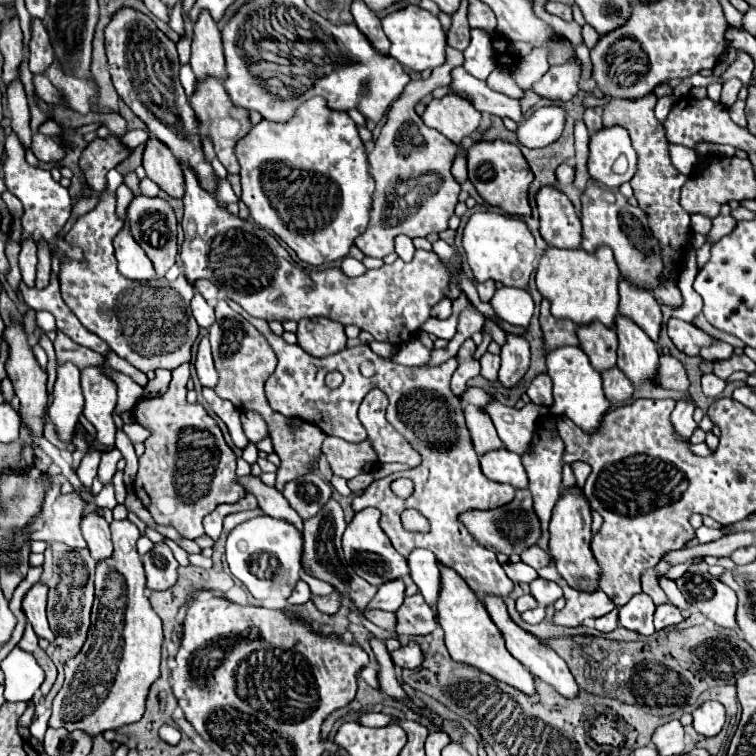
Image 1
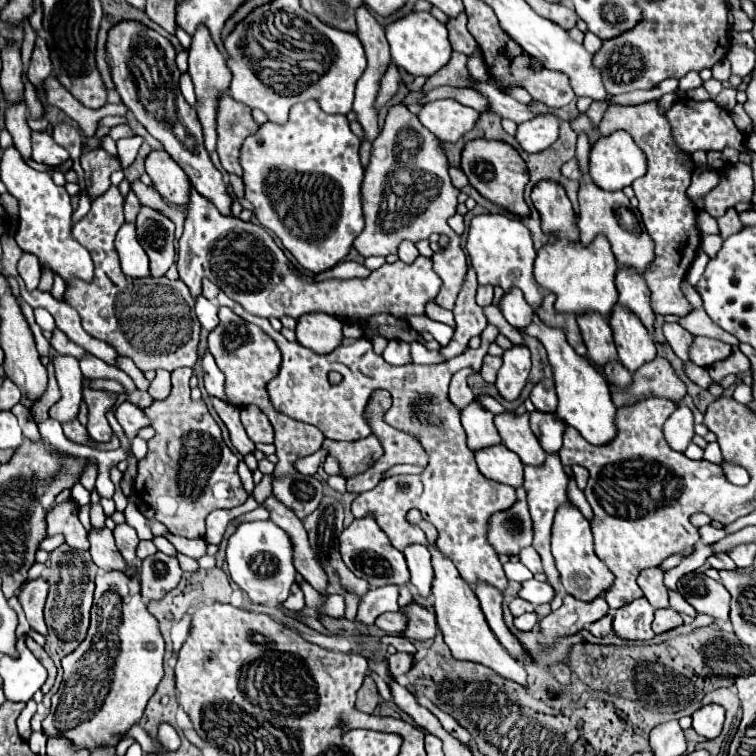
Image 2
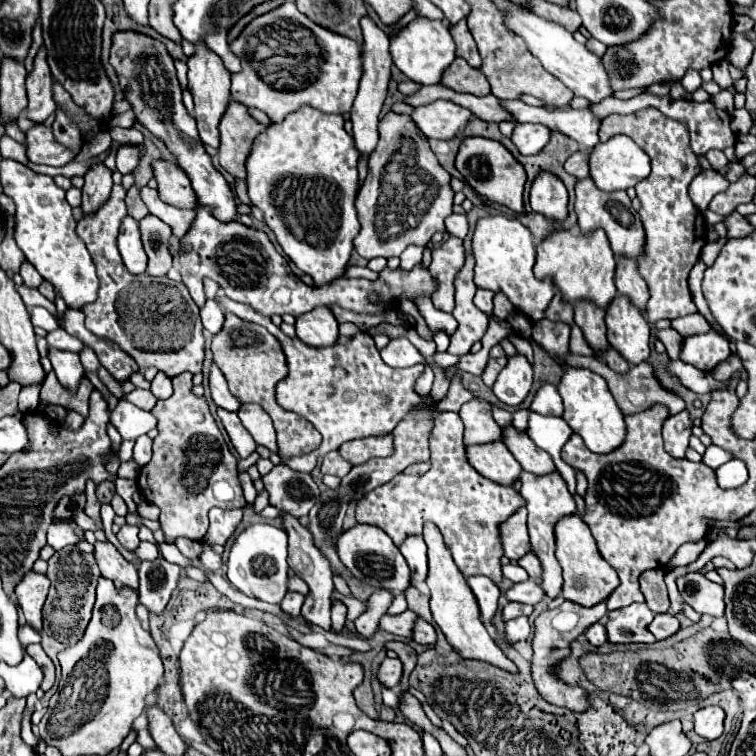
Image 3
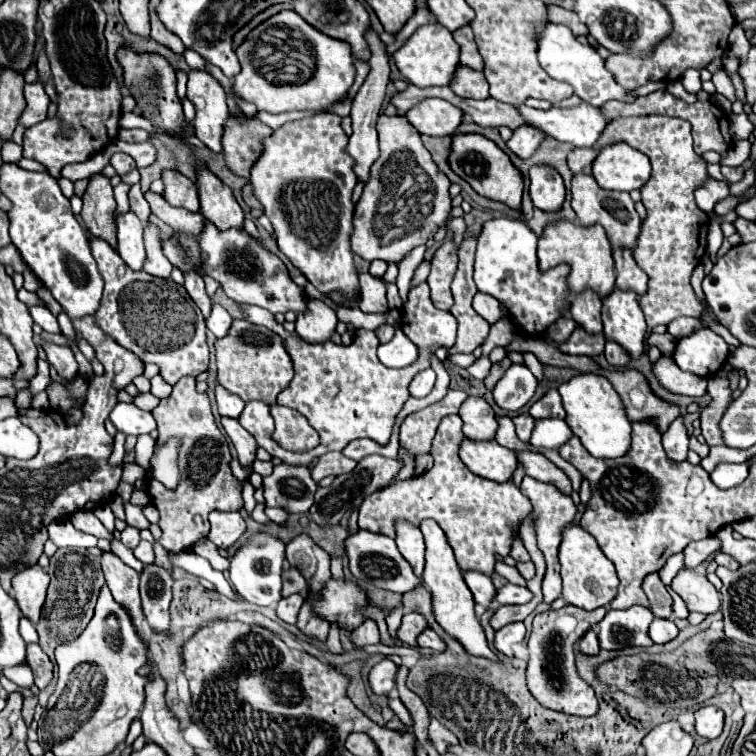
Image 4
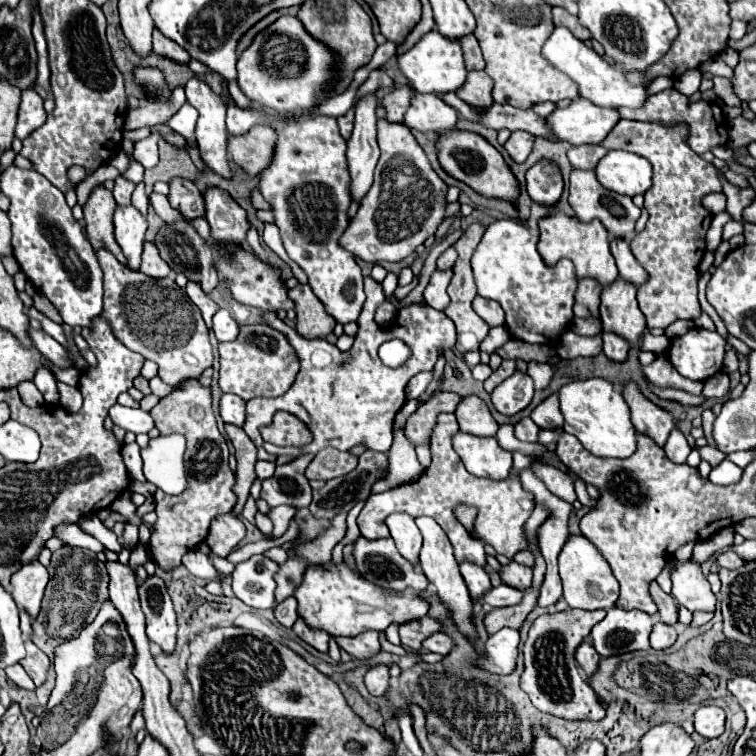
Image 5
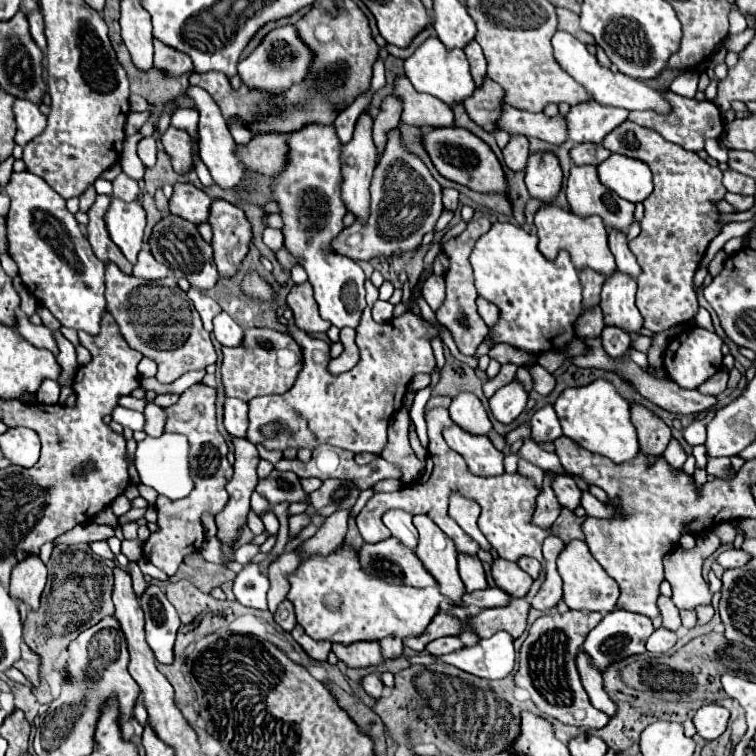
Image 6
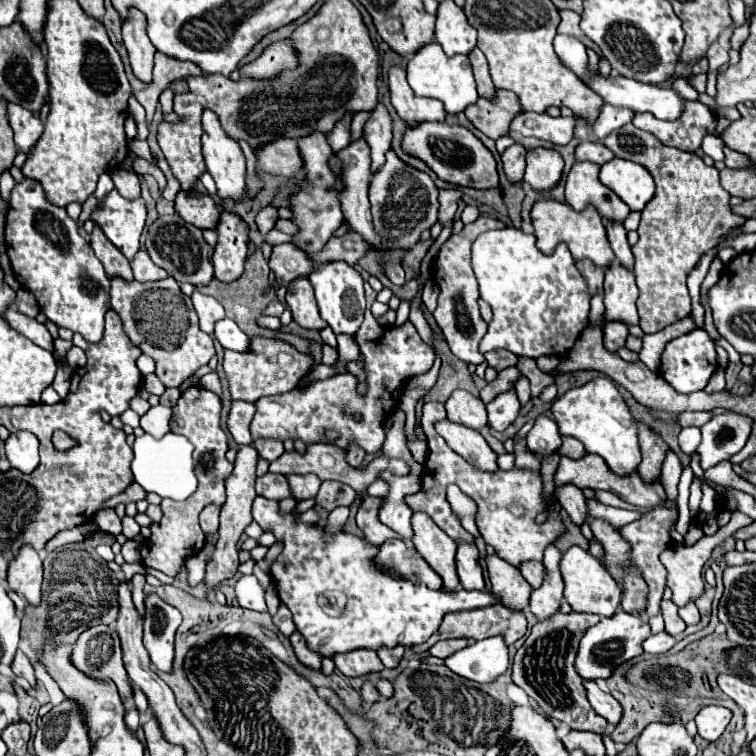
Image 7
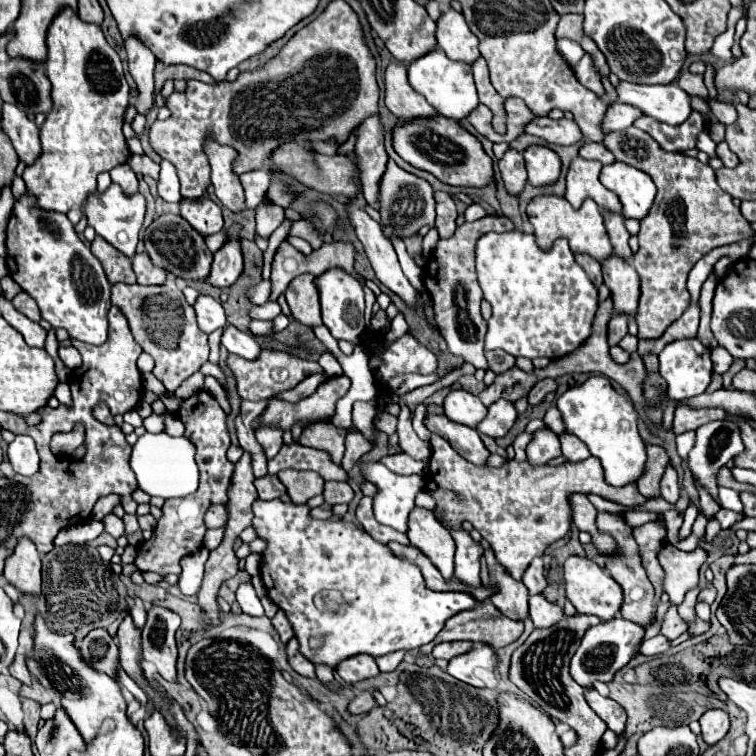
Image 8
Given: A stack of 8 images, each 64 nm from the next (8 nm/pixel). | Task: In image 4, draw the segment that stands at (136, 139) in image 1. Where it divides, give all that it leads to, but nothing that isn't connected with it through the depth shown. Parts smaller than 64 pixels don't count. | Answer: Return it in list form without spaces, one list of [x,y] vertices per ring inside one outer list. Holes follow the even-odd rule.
[[[116,152],[116,154],[112,154],[110,164],[114,166],[114,170],[116,170],[120,176],[124,176],[124,174],[126,174],[126,172],[130,172],[132,168],[136,168],[134,158],[132,158],[132,156],[128,156],[128,154],[124,154],[124,152]]]

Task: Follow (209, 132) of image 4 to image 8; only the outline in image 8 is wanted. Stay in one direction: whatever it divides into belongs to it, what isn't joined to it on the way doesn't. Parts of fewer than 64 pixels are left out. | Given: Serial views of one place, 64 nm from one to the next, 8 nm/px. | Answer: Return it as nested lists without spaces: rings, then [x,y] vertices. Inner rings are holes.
[[[212,140],[206,142],[210,166],[212,166],[212,186],[218,200],[232,212],[244,210],[244,190],[240,178],[232,174],[232,162],[236,160],[236,150],[230,146],[220,146]]]

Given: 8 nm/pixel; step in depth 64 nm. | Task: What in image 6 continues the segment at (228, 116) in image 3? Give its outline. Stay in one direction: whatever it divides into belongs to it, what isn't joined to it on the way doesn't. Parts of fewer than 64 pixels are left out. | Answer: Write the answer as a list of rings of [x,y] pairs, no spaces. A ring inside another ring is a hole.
[[[260,134],[238,150],[246,168],[264,176],[280,174],[288,162],[288,138],[284,134]]]

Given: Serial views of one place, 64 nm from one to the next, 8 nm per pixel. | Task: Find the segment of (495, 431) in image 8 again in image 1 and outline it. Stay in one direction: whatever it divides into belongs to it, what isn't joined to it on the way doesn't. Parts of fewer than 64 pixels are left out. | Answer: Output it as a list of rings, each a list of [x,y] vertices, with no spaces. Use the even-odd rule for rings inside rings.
[[[508,334],[508,342],[502,346],[500,358],[502,366],[498,372],[498,382],[510,390],[522,380],[530,366],[530,346],[522,336]]]

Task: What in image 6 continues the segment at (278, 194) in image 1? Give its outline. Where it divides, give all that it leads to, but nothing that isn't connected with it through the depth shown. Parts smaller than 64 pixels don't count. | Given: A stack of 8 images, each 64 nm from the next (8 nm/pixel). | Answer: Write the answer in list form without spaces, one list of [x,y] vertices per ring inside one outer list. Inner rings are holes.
[[[308,124],[296,134],[288,134],[290,162],[282,174],[276,176],[274,200],[280,204],[284,220],[284,246],[296,256],[308,274],[314,288],[314,298],[320,316],[336,328],[356,328],[360,324],[364,300],[364,272],[356,262],[340,254],[332,254],[330,242],[342,232],[342,218],[346,214],[340,198],[340,140],[334,126]]]

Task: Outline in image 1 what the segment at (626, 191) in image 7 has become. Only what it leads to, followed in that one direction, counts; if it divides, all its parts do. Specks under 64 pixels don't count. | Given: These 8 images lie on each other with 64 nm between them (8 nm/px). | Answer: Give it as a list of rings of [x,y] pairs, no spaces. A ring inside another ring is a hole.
[[[614,126],[608,130],[600,130],[590,140],[590,158],[588,158],[588,172],[590,176],[610,190],[618,190],[624,182],[630,182],[638,170],[638,156],[630,142],[628,130]]]

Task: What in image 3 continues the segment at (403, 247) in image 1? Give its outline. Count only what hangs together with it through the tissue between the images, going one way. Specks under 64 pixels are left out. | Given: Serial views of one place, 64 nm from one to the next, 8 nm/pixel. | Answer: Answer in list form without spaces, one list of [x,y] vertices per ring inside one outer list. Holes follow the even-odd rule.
[[[408,246],[408,248],[400,254],[400,268],[402,268],[402,270],[412,270],[416,264],[422,262],[422,252],[424,252],[423,247]]]

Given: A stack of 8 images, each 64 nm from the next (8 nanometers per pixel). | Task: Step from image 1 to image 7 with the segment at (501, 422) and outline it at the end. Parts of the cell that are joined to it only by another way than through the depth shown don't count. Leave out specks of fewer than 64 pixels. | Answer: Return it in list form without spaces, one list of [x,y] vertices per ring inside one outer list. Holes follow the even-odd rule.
[[[562,486],[558,490],[558,500],[560,500],[562,508],[568,512],[568,516],[572,518],[574,524],[582,526],[584,522],[590,520],[586,498],[580,490],[576,490],[576,486]]]

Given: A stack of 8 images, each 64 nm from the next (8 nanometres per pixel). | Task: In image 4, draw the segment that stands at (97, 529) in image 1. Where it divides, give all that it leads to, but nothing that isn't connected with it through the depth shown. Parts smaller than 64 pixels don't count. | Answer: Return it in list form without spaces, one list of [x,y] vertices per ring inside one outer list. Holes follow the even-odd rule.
[[[110,552],[102,554],[102,570],[106,576],[106,584],[112,592],[112,598],[120,602],[120,606],[128,612],[140,640],[148,646],[148,638],[144,632],[144,614],[140,608],[138,572],[126,566],[116,554],[110,554]]]

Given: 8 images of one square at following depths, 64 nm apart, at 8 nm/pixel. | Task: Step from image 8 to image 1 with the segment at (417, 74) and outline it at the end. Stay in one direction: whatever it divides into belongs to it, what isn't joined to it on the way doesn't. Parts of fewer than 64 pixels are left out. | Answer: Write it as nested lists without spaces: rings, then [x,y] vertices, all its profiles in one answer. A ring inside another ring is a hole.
[[[406,6],[404,10],[386,16],[382,20],[382,28],[392,44],[390,56],[396,58],[402,66],[414,72],[424,72],[424,70],[434,70],[436,66],[442,66],[446,62],[446,34],[440,26],[440,20],[430,12],[418,6]]]

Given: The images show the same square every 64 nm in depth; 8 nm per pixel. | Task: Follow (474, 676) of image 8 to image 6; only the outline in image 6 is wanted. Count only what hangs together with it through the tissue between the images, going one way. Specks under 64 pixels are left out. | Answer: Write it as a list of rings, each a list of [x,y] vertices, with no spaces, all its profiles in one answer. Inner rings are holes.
[[[496,632],[472,648],[462,648],[438,657],[442,662],[484,680],[506,678],[516,662],[514,640],[508,632]]]

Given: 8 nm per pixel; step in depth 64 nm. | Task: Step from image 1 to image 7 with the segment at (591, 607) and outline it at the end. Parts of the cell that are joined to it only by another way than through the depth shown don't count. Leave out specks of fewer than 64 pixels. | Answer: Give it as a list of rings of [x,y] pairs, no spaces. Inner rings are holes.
[[[570,612],[570,614],[554,614],[548,618],[548,622],[538,622],[522,648],[512,658],[512,682],[520,686],[530,698],[538,702],[538,706],[544,710],[544,714],[566,722],[574,730],[586,730],[604,734],[608,730],[608,722],[598,716],[588,698],[586,690],[582,686],[582,678],[574,670],[574,658],[578,650],[578,642],[586,628],[598,624],[600,616],[584,614],[584,612]]]

